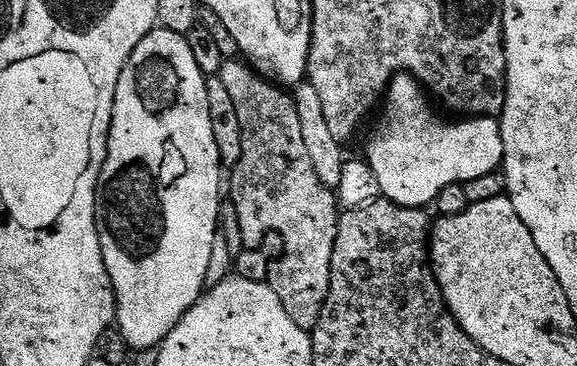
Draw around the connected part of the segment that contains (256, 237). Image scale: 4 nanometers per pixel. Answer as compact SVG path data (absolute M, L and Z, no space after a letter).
M237 58L226 59L219 75L227 94L231 94L241 131L241 153L231 168L233 212L237 215L237 232L241 235L241 244L246 249L264 249L268 253L268 284L273 287L275 294L279 294L279 302L283 302L283 310L291 314L291 322L295 322L295 326L311 330L317 325L323 302L329 293L329 271L337 237L339 201L334 189L319 180L319 175L307 156L294 97L290 93L288 96L284 87L270 82L248 63Z

